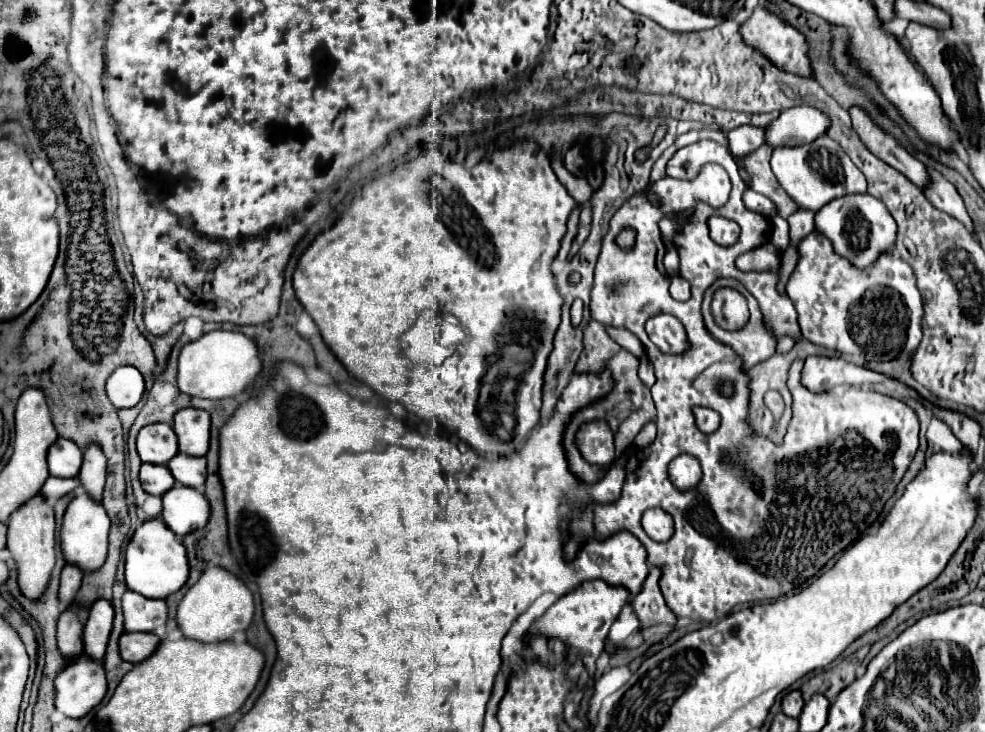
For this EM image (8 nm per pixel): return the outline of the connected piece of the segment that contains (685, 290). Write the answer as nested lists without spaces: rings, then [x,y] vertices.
[[[673,276],[671,278],[671,288],[669,288],[671,296],[675,300],[687,300],[691,294],[689,294],[689,284],[681,278],[681,276]]]

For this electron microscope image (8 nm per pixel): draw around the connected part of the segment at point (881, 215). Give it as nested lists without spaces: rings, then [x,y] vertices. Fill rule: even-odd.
[[[868,193],[841,196],[825,204],[815,214],[815,232],[827,236],[835,248],[835,254],[851,260],[855,268],[869,268],[883,252],[895,246],[897,224],[881,201]]]

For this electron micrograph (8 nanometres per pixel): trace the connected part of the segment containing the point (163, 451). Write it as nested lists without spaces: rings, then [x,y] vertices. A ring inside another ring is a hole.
[[[149,424],[139,430],[137,452],[141,462],[167,464],[177,452],[177,434],[169,424]]]

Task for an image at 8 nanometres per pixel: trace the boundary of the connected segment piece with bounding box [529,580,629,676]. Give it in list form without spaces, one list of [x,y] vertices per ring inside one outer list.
[[[587,580],[587,582],[579,584],[575,590],[571,590],[567,596],[561,596],[545,612],[545,616],[541,620],[533,622],[529,636],[541,634],[547,638],[561,638],[565,644],[569,644],[577,650],[585,650],[587,656],[583,656],[583,664],[587,666],[589,674],[593,676],[595,660],[603,652],[609,628],[617,620],[617,616],[627,600],[629,600],[629,592],[625,588],[611,586],[605,580]]]

